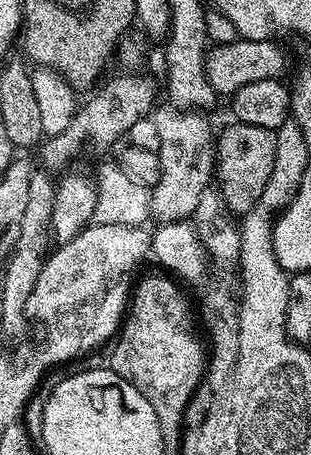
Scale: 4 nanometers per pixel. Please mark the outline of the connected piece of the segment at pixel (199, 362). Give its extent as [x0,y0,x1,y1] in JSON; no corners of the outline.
[108,276,208,429]

